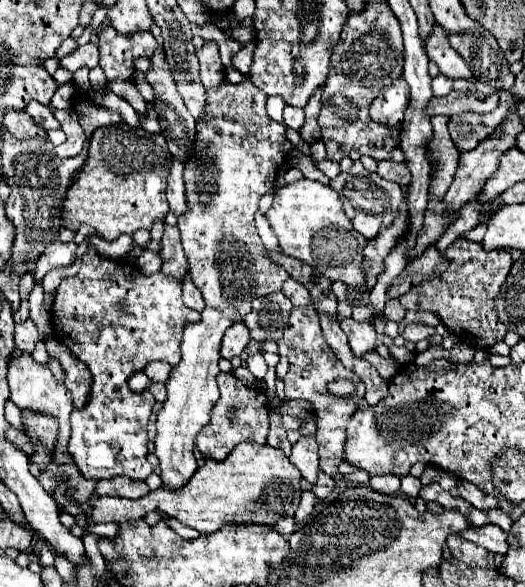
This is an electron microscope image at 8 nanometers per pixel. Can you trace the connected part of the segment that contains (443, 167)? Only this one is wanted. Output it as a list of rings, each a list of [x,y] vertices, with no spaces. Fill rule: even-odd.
[[[435,115],[433,123],[433,139],[429,143],[429,155],[433,157],[433,179],[429,187],[429,199],[443,199],[447,193],[453,173],[459,167],[459,151],[455,151],[455,143],[447,131],[447,117]]]

